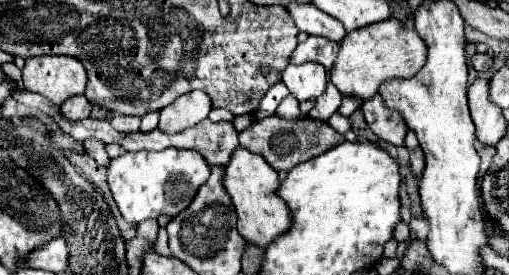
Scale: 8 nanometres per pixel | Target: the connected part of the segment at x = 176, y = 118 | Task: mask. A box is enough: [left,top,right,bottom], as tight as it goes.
[159,92,209,134]

